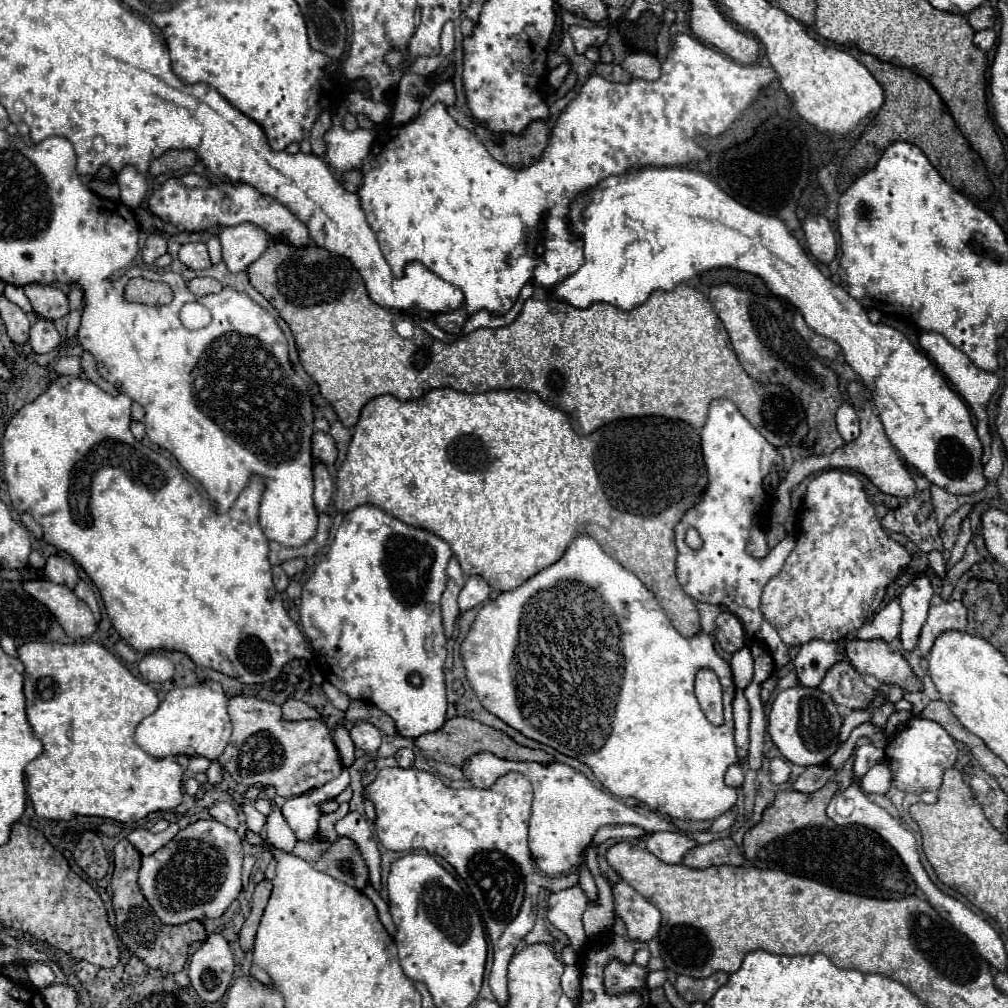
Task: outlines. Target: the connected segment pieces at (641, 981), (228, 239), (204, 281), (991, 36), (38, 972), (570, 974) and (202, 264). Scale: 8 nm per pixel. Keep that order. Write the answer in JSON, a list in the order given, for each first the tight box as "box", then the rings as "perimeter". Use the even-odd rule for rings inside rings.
[{"box":[605,961,647,995],"perimeter":[[[611,961],[605,967],[605,989],[611,995],[619,995],[623,991],[639,991],[645,987],[647,969],[635,963],[623,965],[621,961]]]},{"box":[219,223,271,273],"perimeter":[[[253,223],[223,227],[219,237],[223,245],[223,261],[227,263],[229,271],[235,273],[245,271],[253,261],[263,255],[263,251],[271,243],[271,235]]]},{"box":[187,277,221,297],"perimeter":[[[195,277],[195,279],[191,279],[191,281],[187,283],[187,287],[189,287],[189,291],[191,291],[193,295],[197,295],[197,297],[209,295],[209,293],[219,293],[219,291],[221,291],[219,281],[213,279],[213,277]]]},{"box":[973,29,995,51],"perimeter":[[[983,29],[983,31],[977,31],[975,37],[973,37],[973,43],[981,49],[981,51],[989,51],[991,45],[995,43],[995,33],[993,29]]]},{"box":[27,963,53,989],"perimeter":[[[35,963],[35,965],[27,967],[27,975],[29,975],[29,981],[37,989],[45,989],[45,987],[49,987],[53,983],[53,971],[45,963]]]},{"box":[561,965,579,1005],"perimeter":[[[567,965],[565,973],[561,977],[561,987],[571,997],[571,1001],[577,1005],[579,1003],[579,967],[577,965]]]},{"box":[179,243,211,269],"perimeter":[[[187,243],[187,245],[183,245],[181,251],[179,251],[179,259],[181,259],[181,263],[185,263],[191,269],[211,267],[211,259],[209,259],[205,243]]]}]

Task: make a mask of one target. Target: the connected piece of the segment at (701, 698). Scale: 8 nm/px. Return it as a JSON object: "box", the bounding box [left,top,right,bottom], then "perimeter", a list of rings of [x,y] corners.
{"box":[695,669,723,725],"perimeter":[[[701,669],[695,677],[695,695],[713,725],[723,725],[723,703],[721,703],[721,683],[717,675],[709,669]]]}

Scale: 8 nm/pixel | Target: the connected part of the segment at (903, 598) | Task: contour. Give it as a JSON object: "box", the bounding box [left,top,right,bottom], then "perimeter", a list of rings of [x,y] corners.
{"box":[899,573,933,651],"perimeter":[[[921,573],[917,579],[913,579],[909,585],[903,587],[899,595],[901,609],[903,609],[903,623],[901,623],[901,635],[899,635],[901,649],[907,649],[907,651],[915,649],[921,627],[927,619],[931,597],[933,597],[933,587],[927,573]]]}

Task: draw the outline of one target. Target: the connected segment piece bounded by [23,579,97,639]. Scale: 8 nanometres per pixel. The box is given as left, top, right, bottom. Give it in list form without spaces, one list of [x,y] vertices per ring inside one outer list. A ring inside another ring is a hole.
[[[35,579],[27,581],[23,589],[55,615],[55,619],[69,637],[87,639],[95,633],[97,621],[93,619],[91,609],[85,601],[77,599],[75,593],[65,585],[55,585],[47,579]]]

